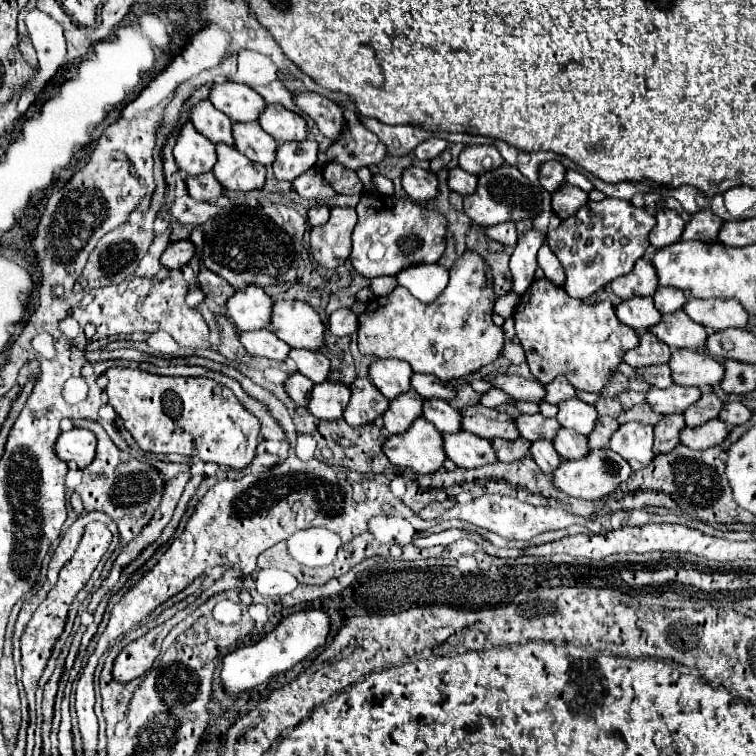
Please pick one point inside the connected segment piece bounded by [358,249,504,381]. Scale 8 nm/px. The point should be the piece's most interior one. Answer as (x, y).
(454, 336)

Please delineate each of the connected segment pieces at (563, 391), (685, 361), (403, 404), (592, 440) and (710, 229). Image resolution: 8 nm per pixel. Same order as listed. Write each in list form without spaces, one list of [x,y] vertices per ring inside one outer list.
[[[558,375],[554,381],[550,381],[548,385],[544,385],[546,389],[546,397],[544,401],[546,403],[552,403],[552,405],[558,405],[562,399],[570,399],[570,397],[576,397],[576,389],[568,383],[566,377]]]
[[[674,349],[668,361],[672,369],[672,381],[686,387],[704,387],[704,385],[718,385],[724,367],[710,355],[702,351],[688,351],[688,349]]]
[[[408,389],[390,401],[388,409],[382,415],[384,429],[392,435],[402,433],[406,431],[406,427],[410,427],[410,423],[416,417],[420,417],[420,413],[422,413],[422,397],[414,389]]]
[[[598,417],[596,423],[594,423],[594,429],[592,433],[588,435],[588,447],[594,449],[594,447],[606,447],[610,435],[618,429],[618,421],[612,419],[612,417]]]
[[[702,209],[702,211],[694,213],[690,217],[690,221],[686,223],[682,239],[684,241],[694,239],[694,241],[704,241],[704,243],[716,241],[720,227],[722,227],[722,219],[718,215],[714,215],[710,209]]]

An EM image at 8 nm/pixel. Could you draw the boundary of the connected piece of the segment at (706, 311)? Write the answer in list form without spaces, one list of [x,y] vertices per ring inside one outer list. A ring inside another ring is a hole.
[[[688,297],[682,311],[700,325],[710,325],[714,331],[730,327],[746,327],[748,313],[738,299],[696,299]]]

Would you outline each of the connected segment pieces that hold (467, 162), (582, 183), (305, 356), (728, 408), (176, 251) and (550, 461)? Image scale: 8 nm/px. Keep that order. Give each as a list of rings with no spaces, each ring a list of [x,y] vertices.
[[[468,145],[460,153],[460,167],[468,173],[482,175],[482,171],[486,171],[482,165],[482,161],[486,157],[492,159],[492,167],[498,167],[504,163],[502,155],[498,153],[498,149],[494,145]]]
[[[566,169],[566,183],[568,183],[568,185],[574,185],[574,187],[580,187],[580,189],[586,191],[586,193],[592,191],[592,183],[590,183],[582,173],[578,173],[578,171],[574,171],[574,169]]]
[[[292,349],[288,357],[296,363],[298,371],[312,379],[314,383],[322,383],[328,379],[330,373],[330,361],[320,351],[310,349]]]
[[[730,401],[730,403],[724,403],[724,407],[720,409],[720,419],[728,425],[728,427],[736,427],[740,423],[746,423],[750,419],[750,409],[746,409],[742,403],[738,401]]]
[[[174,241],[166,247],[166,251],[160,257],[160,263],[168,269],[182,269],[194,255],[192,241]]]
[[[548,439],[532,441],[532,445],[530,445],[530,455],[532,455],[534,463],[536,463],[546,475],[550,475],[550,471],[554,471],[554,467],[558,467],[558,463],[560,463],[558,453],[554,451],[552,441],[548,441]]]

